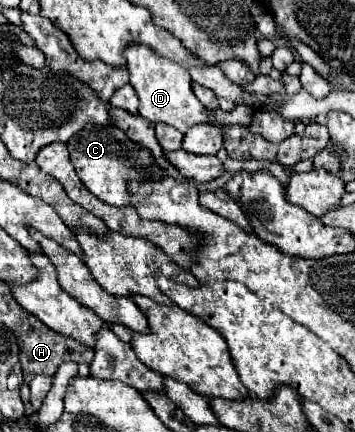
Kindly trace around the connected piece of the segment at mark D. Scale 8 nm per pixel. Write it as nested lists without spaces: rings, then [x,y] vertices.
[[[133,44],[125,50],[127,70],[129,70],[129,84],[135,88],[139,96],[139,116],[147,118],[151,124],[169,124],[179,132],[187,132],[195,124],[209,124],[209,110],[197,100],[191,90],[191,78],[187,70],[173,64],[171,60],[163,60],[155,56],[151,48],[143,44]]]

